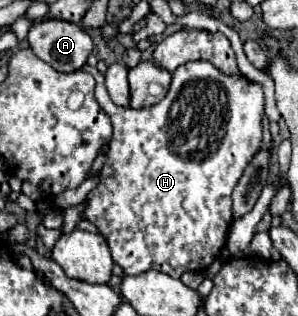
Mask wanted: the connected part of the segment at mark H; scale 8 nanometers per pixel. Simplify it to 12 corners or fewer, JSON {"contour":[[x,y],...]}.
{"contour":[[208,61],[96,99],[114,135],[82,219],[126,275],[206,271],[264,93]]}

